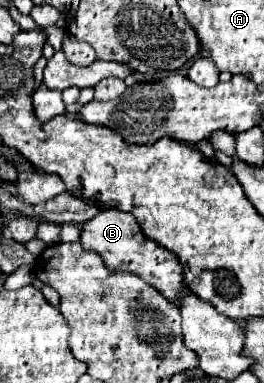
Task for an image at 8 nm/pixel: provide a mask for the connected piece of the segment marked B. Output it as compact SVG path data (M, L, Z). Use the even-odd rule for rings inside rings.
M114 208L100 210L90 222L82 224L80 242L82 242L82 248L98 252L110 270L132 272L140 276L144 282L148 282L150 286L154 286L170 302L178 302L184 290L184 276L182 276L182 266L178 258L174 258L174 254L168 252L158 242L144 238L136 218L130 212L122 212Z

